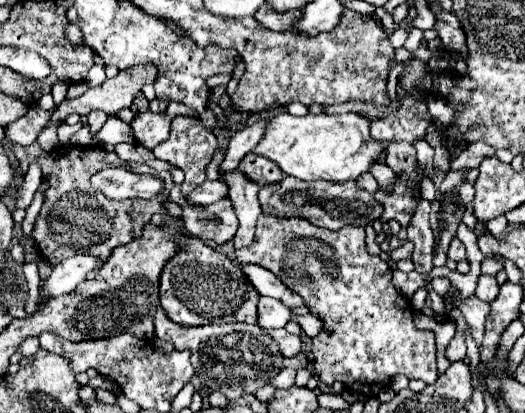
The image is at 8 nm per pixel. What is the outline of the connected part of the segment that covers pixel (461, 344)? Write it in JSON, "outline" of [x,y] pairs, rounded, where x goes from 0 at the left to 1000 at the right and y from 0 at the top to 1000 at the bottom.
{"outline":[[[869,804],[869,814],[861,818],[853,847],[850,847],[850,867],[857,877],[872,877],[872,872],[884,872],[888,862],[888,828],[884,828],[884,809],[880,804]]]}

